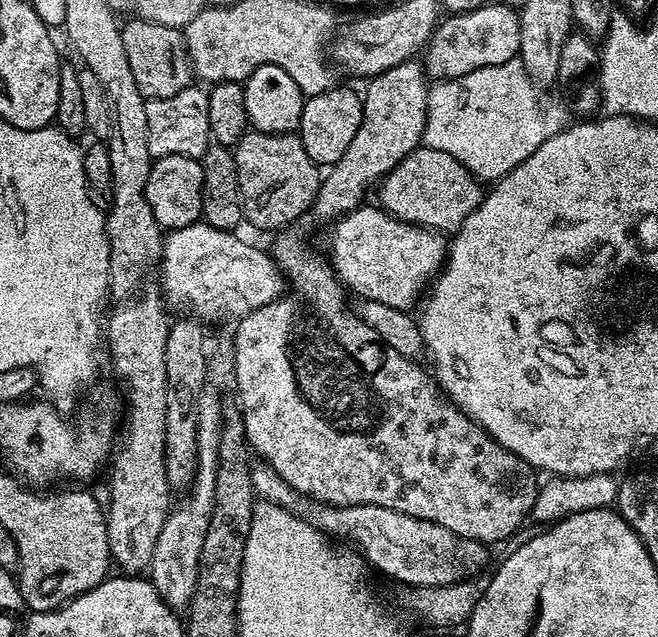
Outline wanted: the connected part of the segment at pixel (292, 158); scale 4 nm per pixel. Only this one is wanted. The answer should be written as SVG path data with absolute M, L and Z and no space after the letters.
M249 130L234 146L238 166L240 203L244 206L244 220L256 228L284 230L300 215L307 213L320 189L321 169L306 154L299 135L270 134Z

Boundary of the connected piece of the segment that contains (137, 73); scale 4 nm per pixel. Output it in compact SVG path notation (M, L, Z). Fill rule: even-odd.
M132 18L129 24L123 25L122 31L130 74L134 74L134 82L138 82L138 90L145 98L174 98L174 94L193 83L192 60L181 29Z

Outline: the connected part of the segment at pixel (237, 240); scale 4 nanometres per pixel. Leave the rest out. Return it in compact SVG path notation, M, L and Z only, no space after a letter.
M199 220L188 227L173 229L165 237L162 268L166 270L164 297L165 303L169 307L188 308L192 311L189 313L206 322L212 318L222 318L225 315L239 320L254 310L279 299L285 293L284 273L277 266L275 257L271 253L266 254L236 235L238 234L229 229L212 227Z

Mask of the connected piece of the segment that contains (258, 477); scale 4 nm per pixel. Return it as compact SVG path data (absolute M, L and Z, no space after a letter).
M260 462L253 467L252 485L260 500L268 500L309 520L317 530L336 542L347 542L369 565L384 576L401 580L410 588L448 587L459 583L462 574L482 569L490 560L487 545L478 540L464 539L444 526L426 519L414 518L386 506L338 506L318 504L295 492L269 464Z

